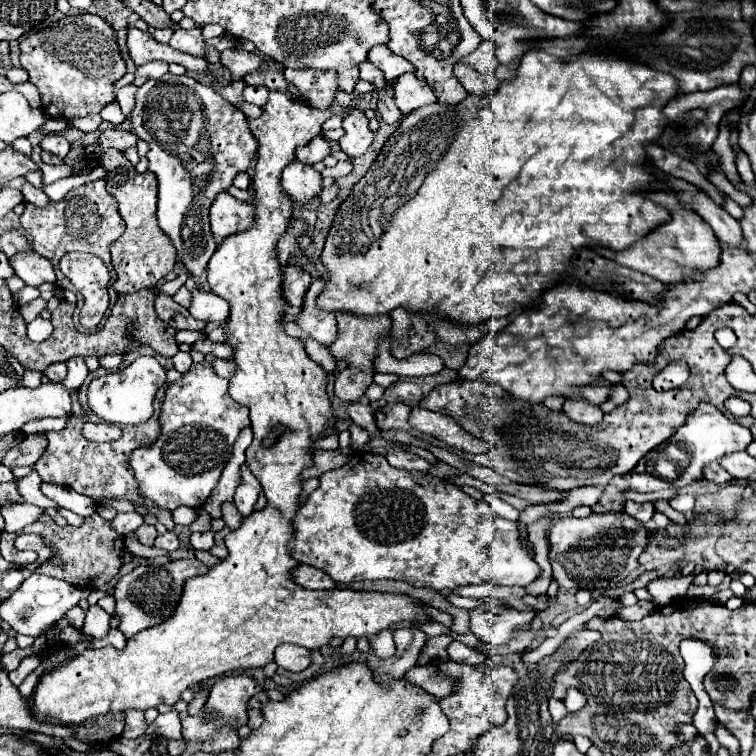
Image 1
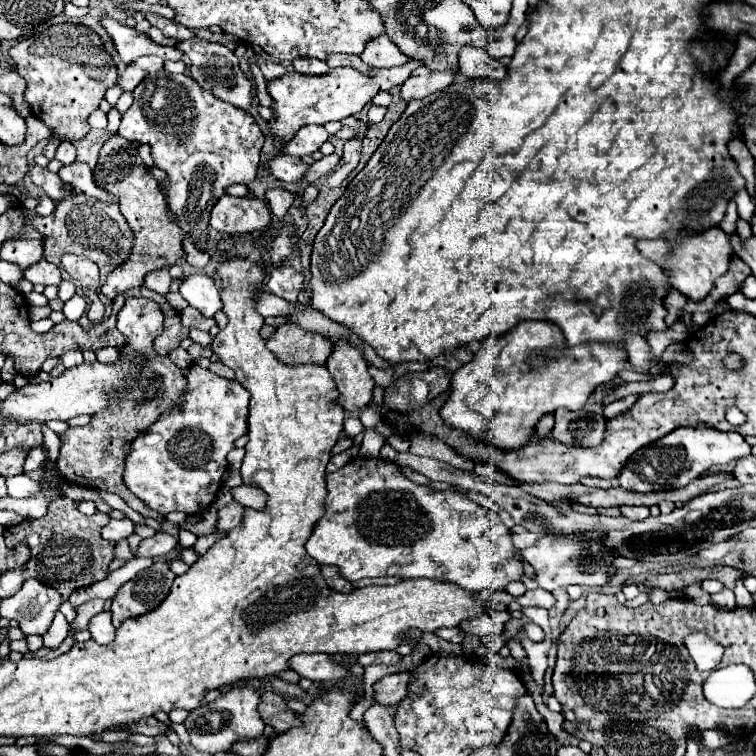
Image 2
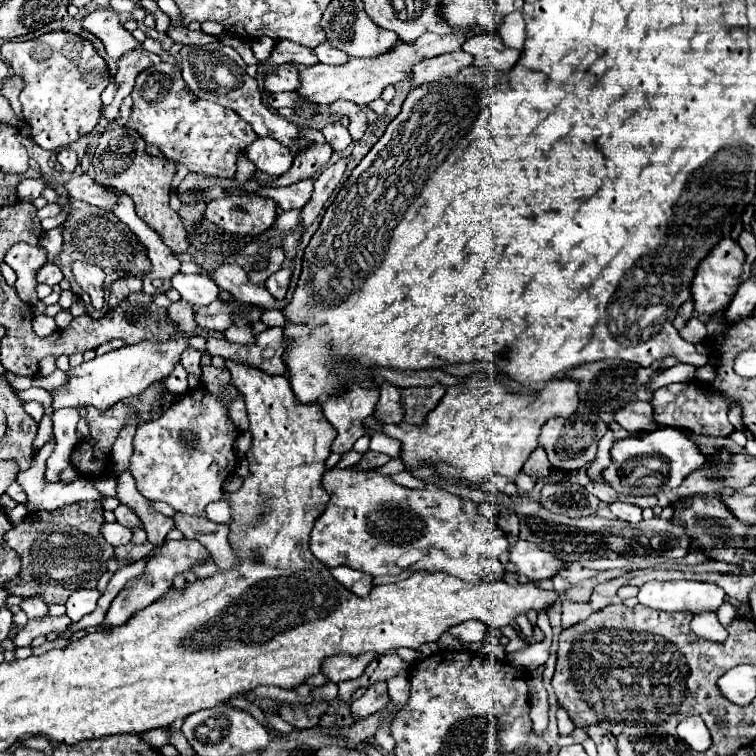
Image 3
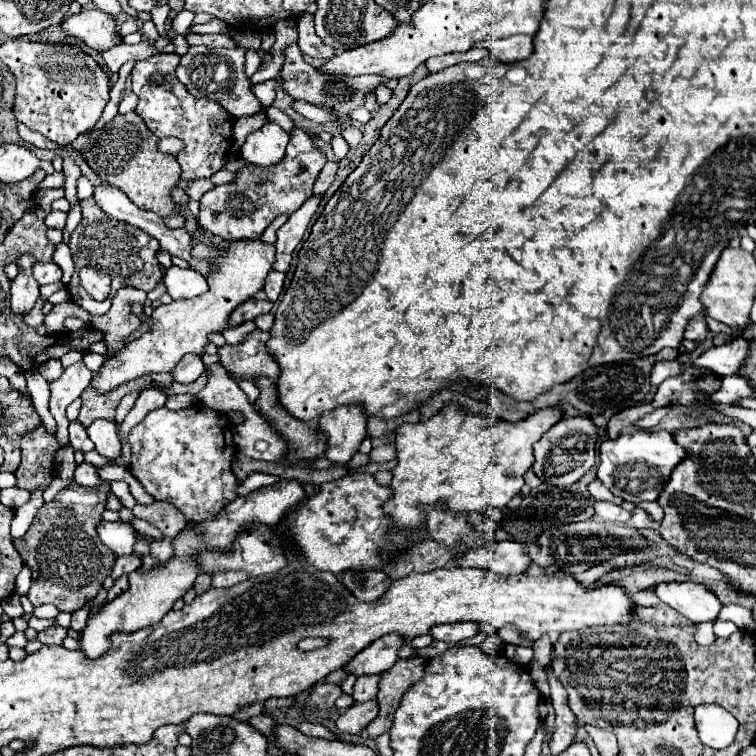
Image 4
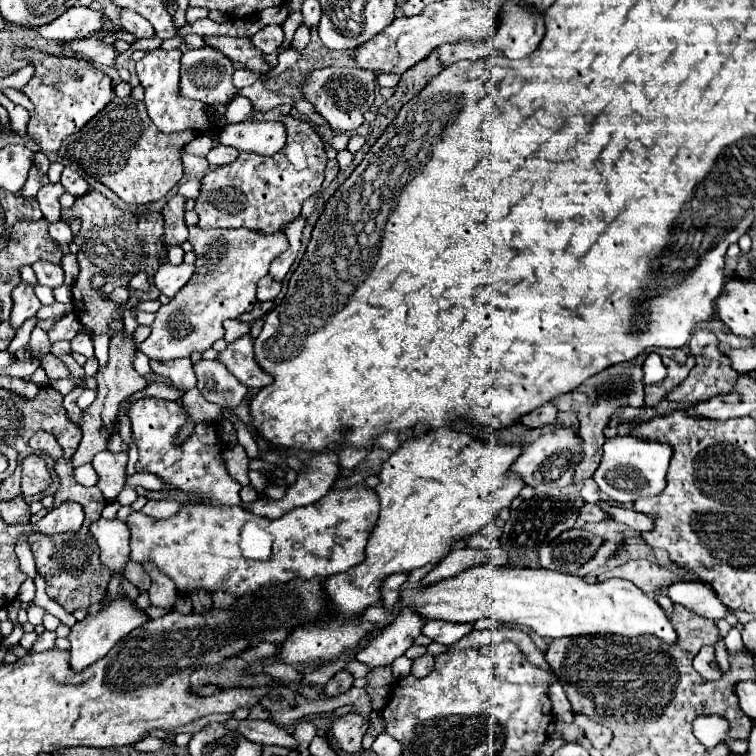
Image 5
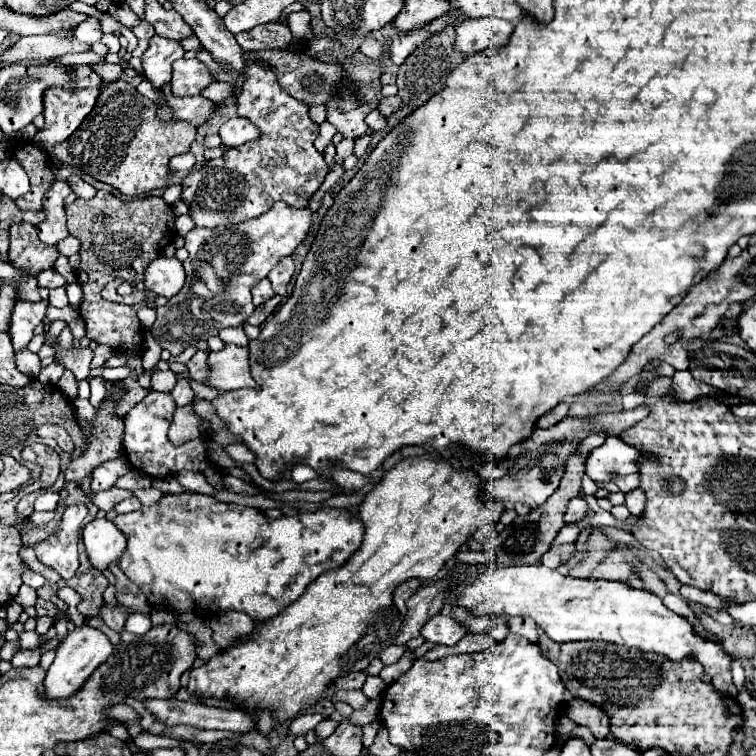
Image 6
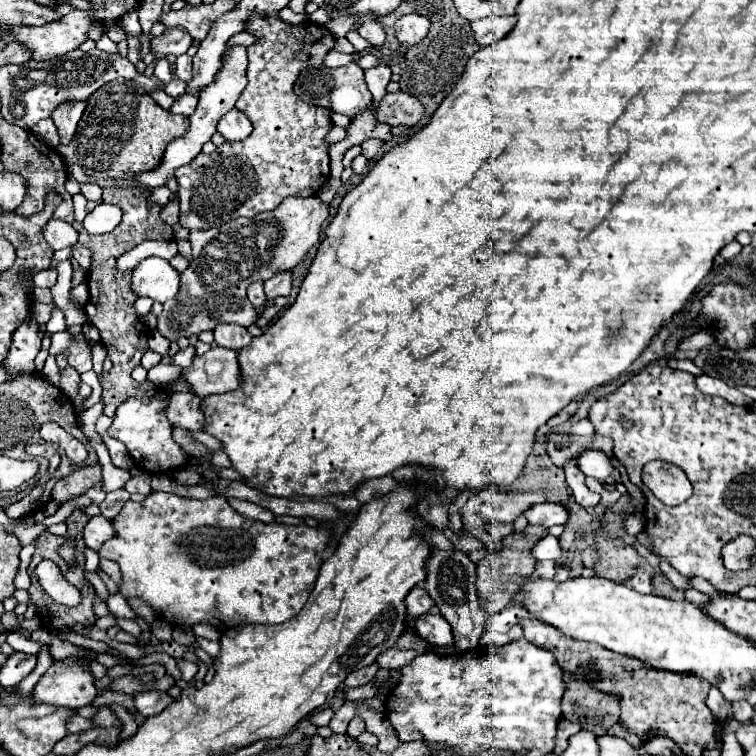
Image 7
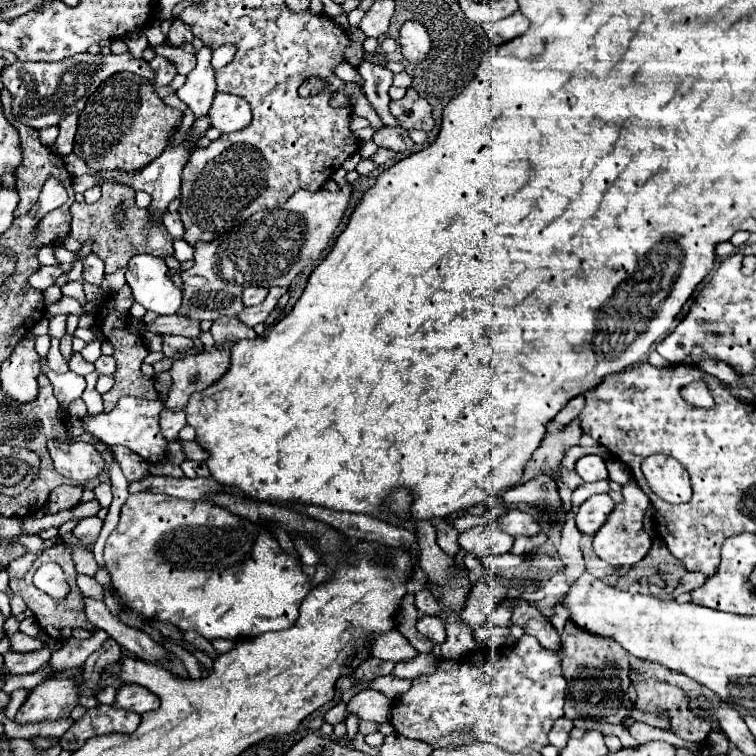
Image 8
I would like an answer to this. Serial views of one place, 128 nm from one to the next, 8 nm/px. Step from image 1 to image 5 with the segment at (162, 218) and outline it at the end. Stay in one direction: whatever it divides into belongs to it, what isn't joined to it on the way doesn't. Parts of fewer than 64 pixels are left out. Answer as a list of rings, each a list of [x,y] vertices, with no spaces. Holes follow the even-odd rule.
[[[150,50],[142,60],[136,62],[136,72],[140,78],[140,84],[144,86],[144,102],[148,106],[148,116],[152,118],[152,122],[158,126],[161,132],[166,134],[182,130],[208,131],[212,128],[206,112],[202,112],[204,104],[196,102],[196,100],[182,100],[178,96],[178,70],[180,70],[180,50]],[[183,154],[182,164],[184,164],[184,174],[200,174],[208,168],[206,158],[200,158],[192,154]]]

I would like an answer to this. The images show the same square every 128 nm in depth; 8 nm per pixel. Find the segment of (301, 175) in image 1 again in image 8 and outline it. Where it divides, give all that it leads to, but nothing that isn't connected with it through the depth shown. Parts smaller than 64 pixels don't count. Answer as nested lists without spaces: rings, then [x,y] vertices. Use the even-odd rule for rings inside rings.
[[[216,92],[212,108],[208,112],[210,122],[214,128],[218,128],[222,134],[230,134],[236,130],[242,130],[250,124],[250,104],[234,94]]]

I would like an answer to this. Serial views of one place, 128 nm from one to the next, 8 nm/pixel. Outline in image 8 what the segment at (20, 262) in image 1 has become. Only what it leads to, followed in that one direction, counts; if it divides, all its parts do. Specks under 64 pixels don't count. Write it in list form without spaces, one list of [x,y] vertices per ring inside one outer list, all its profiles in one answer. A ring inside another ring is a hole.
[[[61,264],[60,266],[42,266],[38,268],[30,278],[28,284],[36,290],[46,290],[46,288],[55,284],[57,278],[64,272],[67,272],[71,264]]]

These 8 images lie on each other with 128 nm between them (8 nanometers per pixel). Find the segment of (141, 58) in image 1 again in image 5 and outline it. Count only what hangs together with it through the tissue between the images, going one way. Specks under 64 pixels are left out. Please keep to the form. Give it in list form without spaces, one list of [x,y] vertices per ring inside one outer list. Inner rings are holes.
[[[86,6],[68,8],[62,16],[58,16],[52,24],[44,24],[38,28],[38,34],[50,40],[74,40],[88,38],[94,30],[102,28],[102,14],[90,10]]]

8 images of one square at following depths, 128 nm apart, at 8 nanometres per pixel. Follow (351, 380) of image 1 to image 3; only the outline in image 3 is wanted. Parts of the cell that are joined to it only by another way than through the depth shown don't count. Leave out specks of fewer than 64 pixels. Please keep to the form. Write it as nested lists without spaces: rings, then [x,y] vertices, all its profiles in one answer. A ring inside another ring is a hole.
[[[350,384],[348,392],[338,398],[322,402],[322,412],[328,422],[338,430],[332,444],[332,452],[346,454],[354,442],[364,436],[364,420],[368,420],[378,402],[380,390],[362,390],[358,384]]]

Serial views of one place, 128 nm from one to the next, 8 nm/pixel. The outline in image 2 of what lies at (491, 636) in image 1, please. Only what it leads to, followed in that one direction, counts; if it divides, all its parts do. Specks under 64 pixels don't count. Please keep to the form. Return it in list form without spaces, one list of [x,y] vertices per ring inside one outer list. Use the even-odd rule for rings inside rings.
[[[490,608],[488,612],[484,612],[482,618],[474,618],[474,620],[466,620],[460,624],[460,630],[464,634],[472,634],[472,636],[500,635],[504,630],[504,624],[510,620],[508,610],[496,610]]]

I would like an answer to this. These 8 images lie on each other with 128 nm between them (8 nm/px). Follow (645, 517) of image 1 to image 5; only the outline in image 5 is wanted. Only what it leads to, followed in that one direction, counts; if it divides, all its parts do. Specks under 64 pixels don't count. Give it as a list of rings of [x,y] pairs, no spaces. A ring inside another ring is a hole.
[[[584,504],[578,512],[578,518],[582,522],[600,522],[600,520],[606,520],[608,516],[596,504]]]

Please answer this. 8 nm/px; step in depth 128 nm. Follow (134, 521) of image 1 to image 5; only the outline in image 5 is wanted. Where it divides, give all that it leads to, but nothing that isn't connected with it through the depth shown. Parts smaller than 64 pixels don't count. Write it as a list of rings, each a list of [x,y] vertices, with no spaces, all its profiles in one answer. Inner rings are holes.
[[[100,518],[90,524],[90,534],[98,544],[100,562],[112,572],[112,576],[124,580],[124,566],[128,562],[130,552],[128,526],[116,518],[114,520]]]

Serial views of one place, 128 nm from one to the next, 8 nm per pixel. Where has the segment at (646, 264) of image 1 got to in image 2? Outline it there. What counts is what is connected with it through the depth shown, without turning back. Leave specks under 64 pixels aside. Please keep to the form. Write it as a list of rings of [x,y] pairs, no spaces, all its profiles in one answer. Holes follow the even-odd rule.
[[[710,228],[700,236],[680,238],[672,244],[668,244],[666,240],[652,240],[652,242],[646,240],[646,242],[640,242],[638,246],[642,254],[646,254],[650,260],[656,260],[656,264],[660,264],[664,272],[672,276],[672,286],[694,302],[702,302],[710,294],[712,284],[728,272],[730,260],[734,256],[730,238],[722,228]]]

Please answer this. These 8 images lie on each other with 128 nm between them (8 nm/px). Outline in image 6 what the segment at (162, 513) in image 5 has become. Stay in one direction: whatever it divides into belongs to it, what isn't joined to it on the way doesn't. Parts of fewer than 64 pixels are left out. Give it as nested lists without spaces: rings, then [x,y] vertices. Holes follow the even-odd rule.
[[[138,488],[138,490],[134,490],[132,494],[134,494],[144,506],[146,506],[146,504],[156,504],[156,500],[160,500],[160,496],[162,496],[162,492],[156,490],[156,488]]]

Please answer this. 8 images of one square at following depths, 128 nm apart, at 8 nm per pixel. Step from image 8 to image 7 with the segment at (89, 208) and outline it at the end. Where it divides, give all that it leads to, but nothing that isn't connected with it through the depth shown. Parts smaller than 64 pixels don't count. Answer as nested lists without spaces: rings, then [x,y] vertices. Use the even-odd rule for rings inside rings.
[[[130,186],[130,188],[104,188],[102,202],[112,202],[122,208],[124,216],[122,222],[104,236],[88,234],[82,226],[82,222],[74,222],[72,226],[78,230],[78,242],[86,246],[92,252],[92,272],[88,276],[88,288],[90,288],[90,300],[86,304],[86,316],[88,320],[98,328],[100,342],[106,346],[110,360],[114,362],[114,368],[104,374],[102,378],[102,402],[104,402],[104,414],[114,416],[116,408],[126,398],[150,398],[156,396],[158,388],[152,382],[138,384],[132,380],[130,372],[134,366],[140,364],[140,358],[148,350],[148,328],[142,324],[142,320],[134,312],[134,292],[130,288],[130,272],[118,272],[116,258],[122,256],[132,246],[144,242],[144,240],[172,240],[172,228],[160,220],[160,206],[154,206],[148,202],[148,190]]]

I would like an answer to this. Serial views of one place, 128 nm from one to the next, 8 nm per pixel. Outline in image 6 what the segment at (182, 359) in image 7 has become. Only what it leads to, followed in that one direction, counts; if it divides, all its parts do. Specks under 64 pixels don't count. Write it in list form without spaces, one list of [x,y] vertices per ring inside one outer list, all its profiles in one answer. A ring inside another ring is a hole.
[[[189,376],[189,382],[191,384],[192,389],[195,392],[195,397],[200,399],[205,399],[209,402],[212,402],[214,398],[217,398],[219,395],[218,390],[214,390],[214,388],[210,388],[206,385],[199,384],[195,382],[193,379]]]

